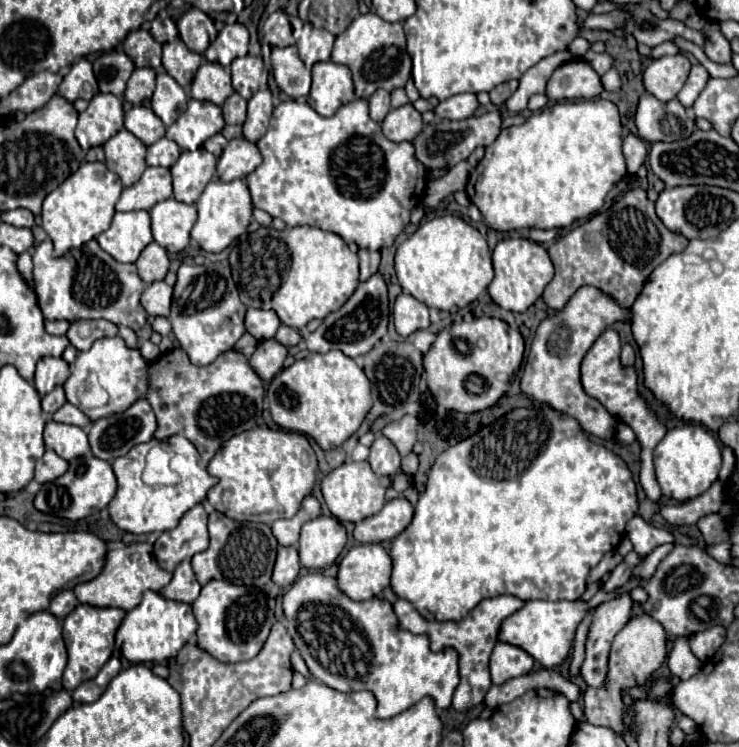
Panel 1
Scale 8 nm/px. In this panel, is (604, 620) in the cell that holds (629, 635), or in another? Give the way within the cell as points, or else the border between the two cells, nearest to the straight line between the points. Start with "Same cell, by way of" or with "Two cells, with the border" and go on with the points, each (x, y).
Two cells, with the border (588, 686), (603, 686), (608, 671), (610, 648), (615, 640), (615, 635), (630, 620)

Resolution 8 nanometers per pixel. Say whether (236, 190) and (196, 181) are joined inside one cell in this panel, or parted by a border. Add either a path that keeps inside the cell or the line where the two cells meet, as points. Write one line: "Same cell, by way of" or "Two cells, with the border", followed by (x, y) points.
Two cells, with the border (195, 204), (195, 201), (197, 201), (197, 199), (199, 199), (199, 197), (203, 194), (205, 187), (207, 187), (207, 185), (213, 179), (215, 179)

